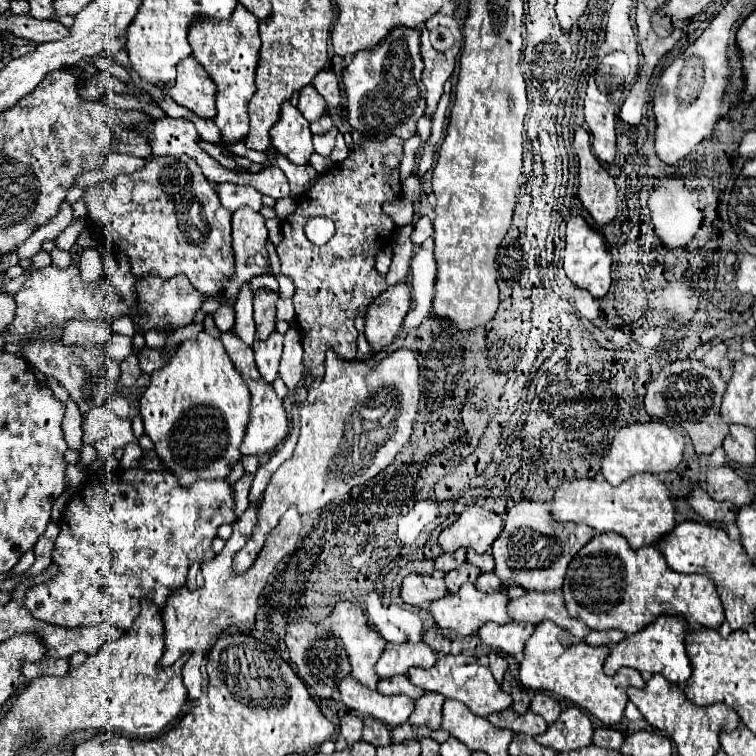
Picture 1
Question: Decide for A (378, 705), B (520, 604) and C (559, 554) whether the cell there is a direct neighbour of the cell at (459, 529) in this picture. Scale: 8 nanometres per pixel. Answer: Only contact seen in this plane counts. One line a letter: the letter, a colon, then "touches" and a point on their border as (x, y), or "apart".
A: apart
B: apart
C: touches (499, 534)

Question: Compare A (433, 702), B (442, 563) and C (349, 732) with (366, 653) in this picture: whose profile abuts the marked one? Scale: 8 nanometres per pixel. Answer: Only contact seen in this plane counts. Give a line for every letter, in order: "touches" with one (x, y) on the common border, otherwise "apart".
A: apart
B: apart
C: apart

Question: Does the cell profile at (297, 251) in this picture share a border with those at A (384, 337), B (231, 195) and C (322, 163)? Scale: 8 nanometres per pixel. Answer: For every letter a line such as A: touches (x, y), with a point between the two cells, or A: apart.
A: touches (378, 297)
B: apart
C: touches (328, 171)

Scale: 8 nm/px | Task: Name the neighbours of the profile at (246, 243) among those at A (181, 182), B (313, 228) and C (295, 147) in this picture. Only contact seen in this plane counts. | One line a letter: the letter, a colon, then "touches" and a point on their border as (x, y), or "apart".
A: touches (233, 255)
B: apart
C: apart

